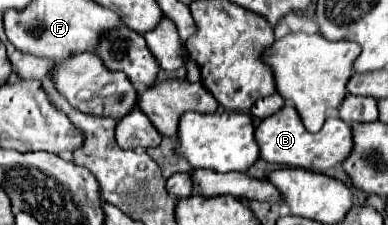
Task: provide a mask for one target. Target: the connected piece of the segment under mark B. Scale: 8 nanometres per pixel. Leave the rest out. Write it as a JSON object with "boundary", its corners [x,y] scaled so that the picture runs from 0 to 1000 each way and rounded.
{"boundary":[[[735,453],[735,471],[719,498],[673,533],[673,551],[657,569],[657,622],[668,649],[668,693],[678,711],[704,729],[755,738],[755,747],[822,756],[822,764],[838,764],[879,729],[879,711],[889,711],[889,693],[905,676],[910,649],[905,560],[894,542],[884,542],[869,516],[848,516],[832,569],[817,596],[802,596],[776,551],[776,524],[765,516],[765,489],[755,480],[750,453]]]}

